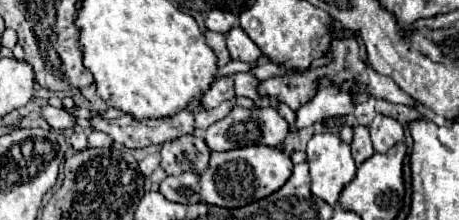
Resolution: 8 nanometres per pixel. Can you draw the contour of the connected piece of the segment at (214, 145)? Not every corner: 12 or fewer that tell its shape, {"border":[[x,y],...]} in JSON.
{"border":[[235,106],[205,132],[211,150],[279,146],[289,124],[275,108]]}

